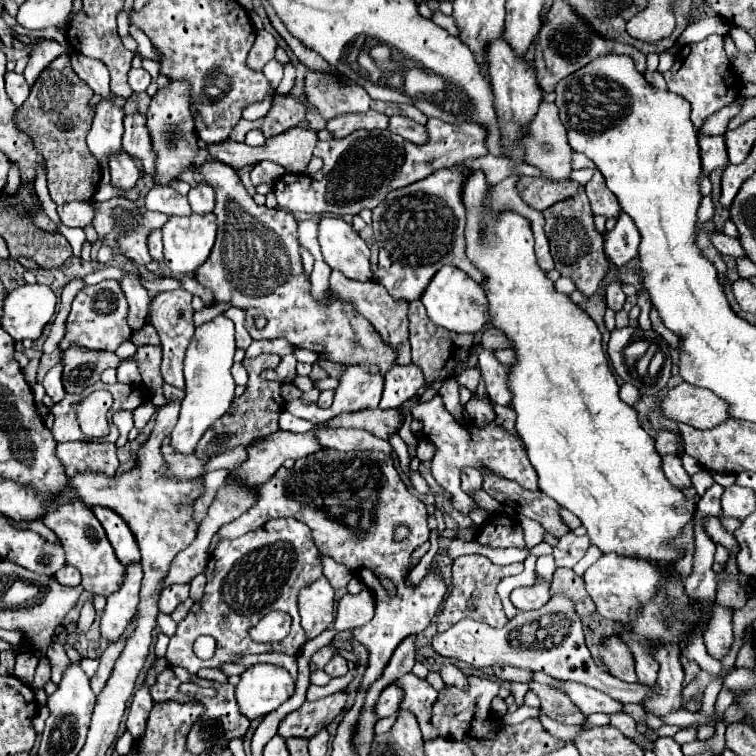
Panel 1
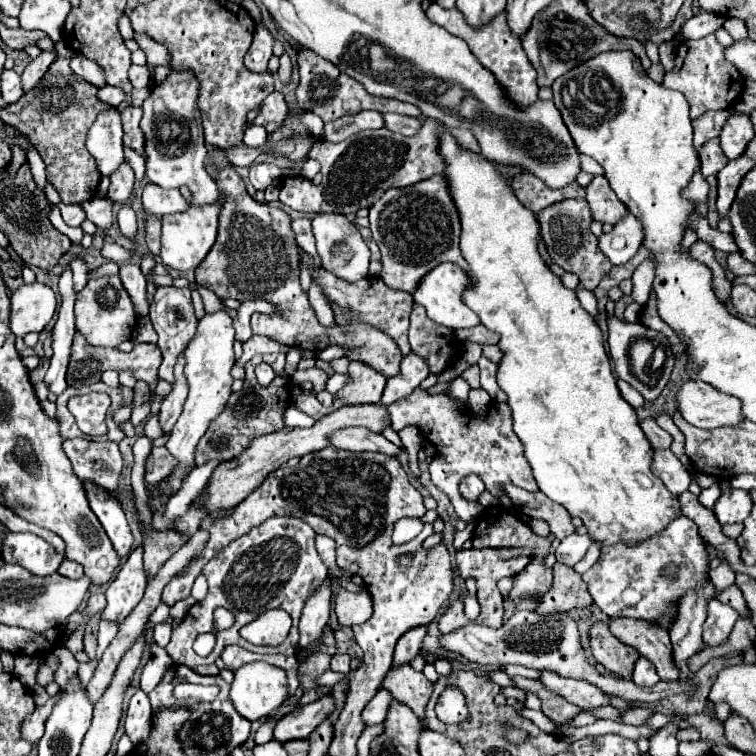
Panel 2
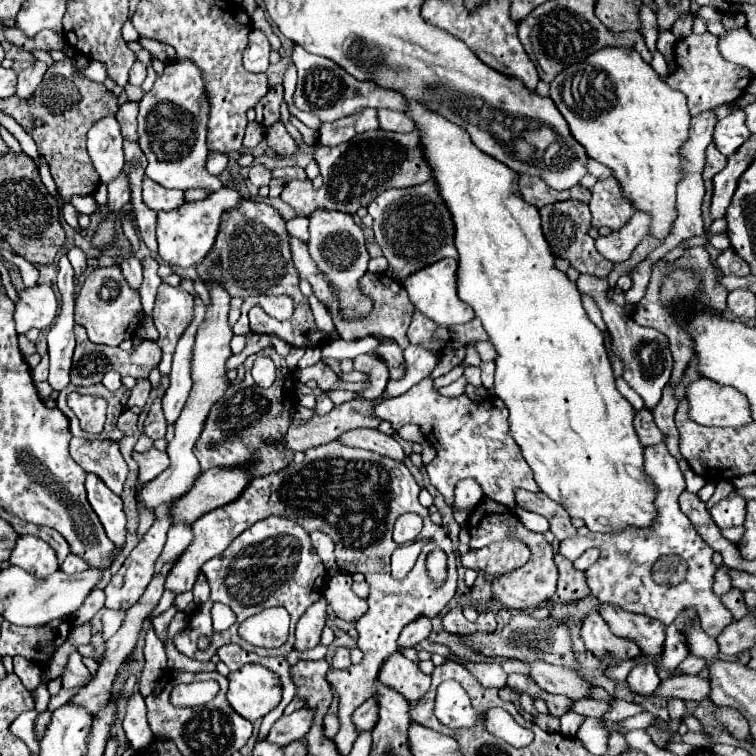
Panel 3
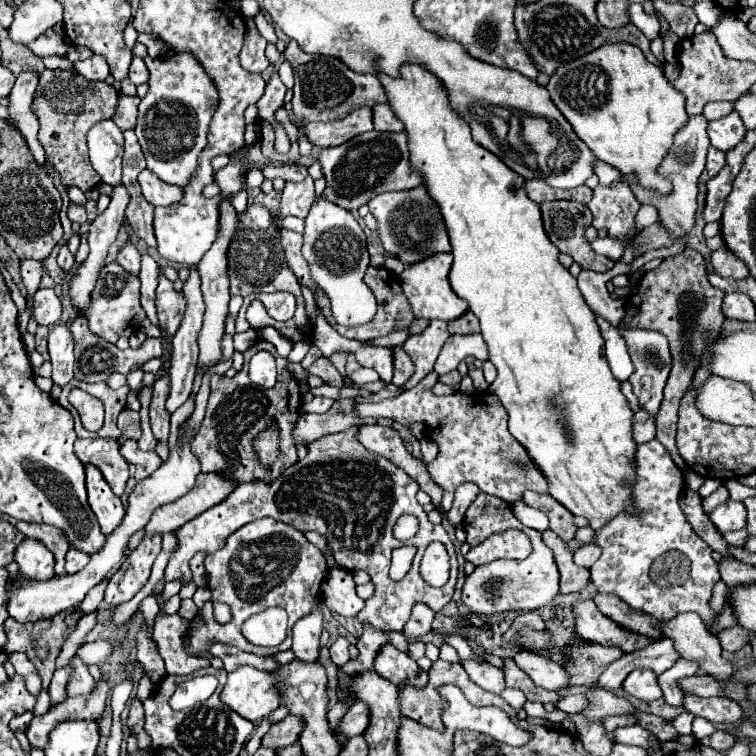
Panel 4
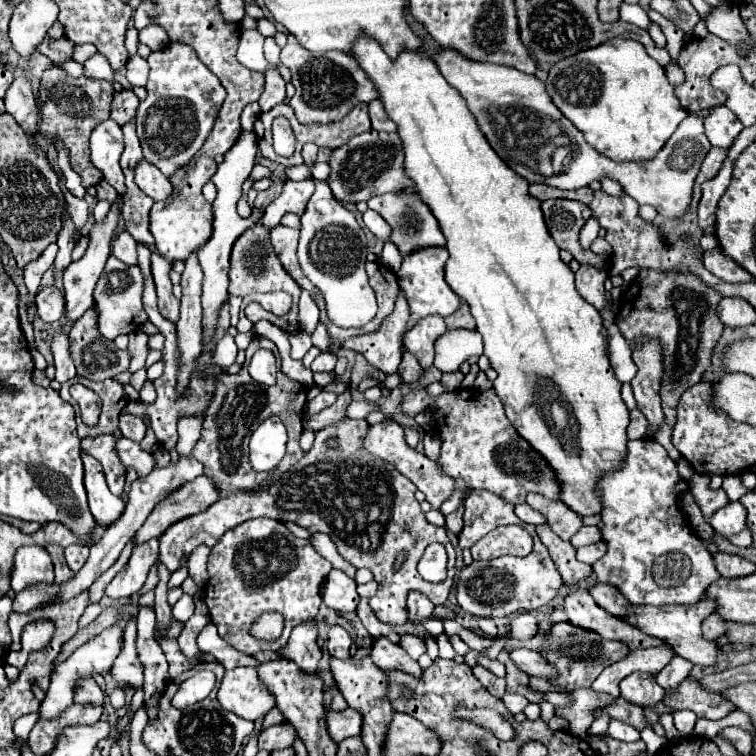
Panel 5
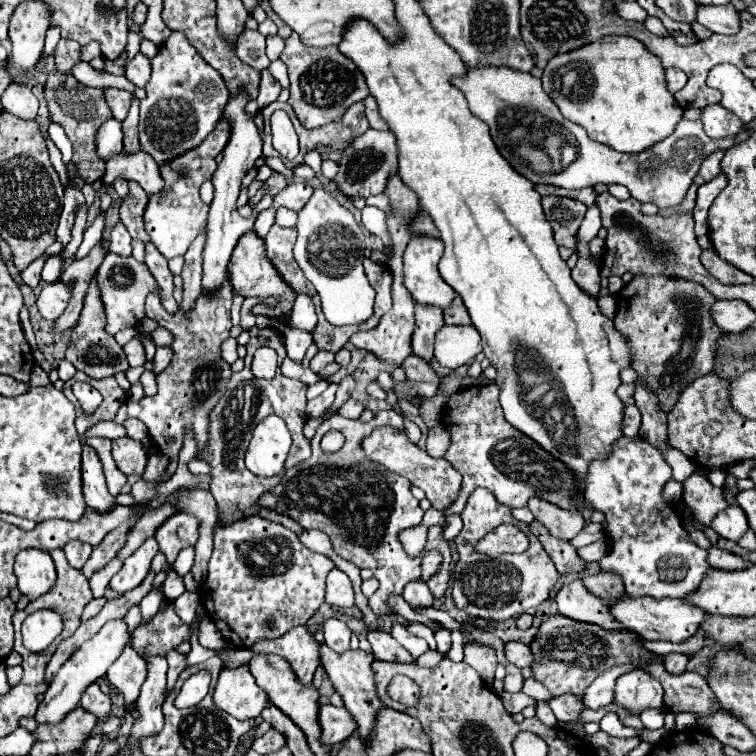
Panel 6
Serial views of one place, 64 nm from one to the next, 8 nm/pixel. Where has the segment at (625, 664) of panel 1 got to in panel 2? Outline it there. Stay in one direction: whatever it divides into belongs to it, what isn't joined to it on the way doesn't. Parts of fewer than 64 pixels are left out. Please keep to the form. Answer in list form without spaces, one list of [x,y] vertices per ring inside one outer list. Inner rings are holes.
[[[602,622],[594,624],[594,628],[590,630],[590,646],[592,646],[592,654],[598,664],[602,664],[606,670],[610,670],[612,674],[624,680],[632,678],[632,670],[640,654],[636,648],[622,644],[608,630],[606,624]]]

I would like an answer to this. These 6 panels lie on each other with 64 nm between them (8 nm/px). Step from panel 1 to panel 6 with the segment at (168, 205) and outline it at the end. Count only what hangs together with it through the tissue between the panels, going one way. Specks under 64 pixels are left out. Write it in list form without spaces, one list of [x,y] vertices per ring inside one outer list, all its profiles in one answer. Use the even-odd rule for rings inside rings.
[[[142,150],[130,156],[122,152],[114,156],[112,160],[108,160],[106,174],[102,180],[106,184],[112,184],[114,178],[118,176],[126,180],[136,180],[148,194],[160,194],[164,190],[164,180],[162,180],[158,164],[154,162],[154,158],[150,158],[150,154]]]

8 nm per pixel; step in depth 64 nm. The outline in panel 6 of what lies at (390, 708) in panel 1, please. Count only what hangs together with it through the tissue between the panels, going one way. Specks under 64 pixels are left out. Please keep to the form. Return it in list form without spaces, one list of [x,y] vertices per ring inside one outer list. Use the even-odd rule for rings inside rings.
[[[332,704],[320,706],[320,726],[322,726],[322,742],[330,746],[350,738],[358,730],[354,716],[346,712],[346,708],[336,708]]]

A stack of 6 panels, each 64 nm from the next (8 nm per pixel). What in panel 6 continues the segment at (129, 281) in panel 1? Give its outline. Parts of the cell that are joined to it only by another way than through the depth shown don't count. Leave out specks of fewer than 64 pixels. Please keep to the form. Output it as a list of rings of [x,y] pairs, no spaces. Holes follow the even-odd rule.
[[[116,224],[112,230],[112,238],[110,238],[110,246],[108,250],[118,254],[118,256],[132,256],[132,238],[126,232],[126,228],[122,224]]]

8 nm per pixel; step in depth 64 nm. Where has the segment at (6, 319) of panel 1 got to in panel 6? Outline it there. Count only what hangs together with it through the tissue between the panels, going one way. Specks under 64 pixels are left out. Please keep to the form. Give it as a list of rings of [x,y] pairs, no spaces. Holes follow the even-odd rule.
[[[62,282],[46,284],[38,296],[38,312],[46,320],[58,320],[58,316],[66,310],[70,300],[70,290]]]

